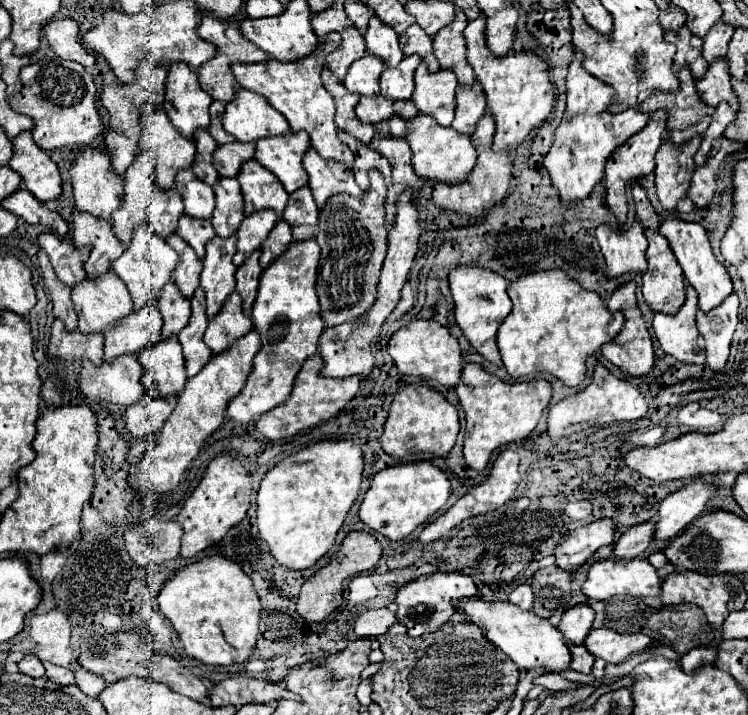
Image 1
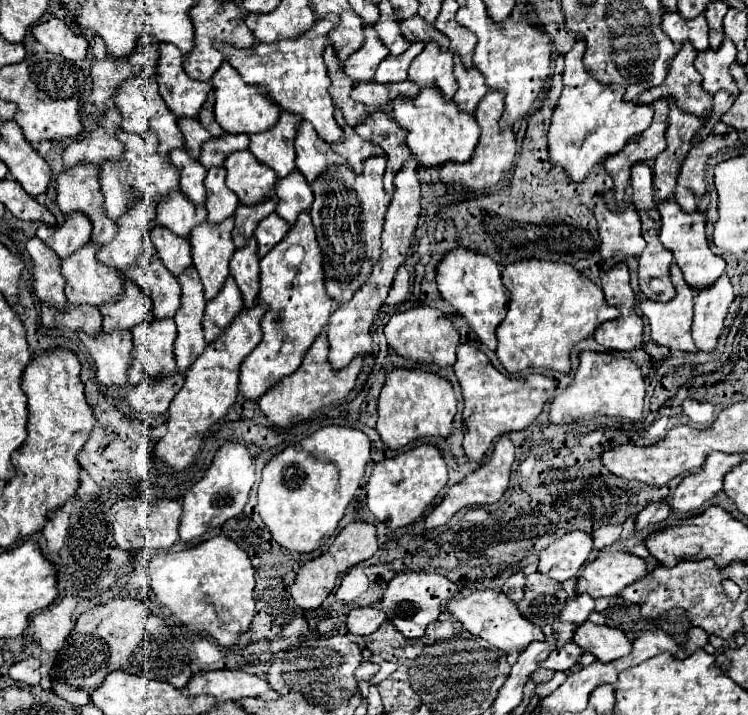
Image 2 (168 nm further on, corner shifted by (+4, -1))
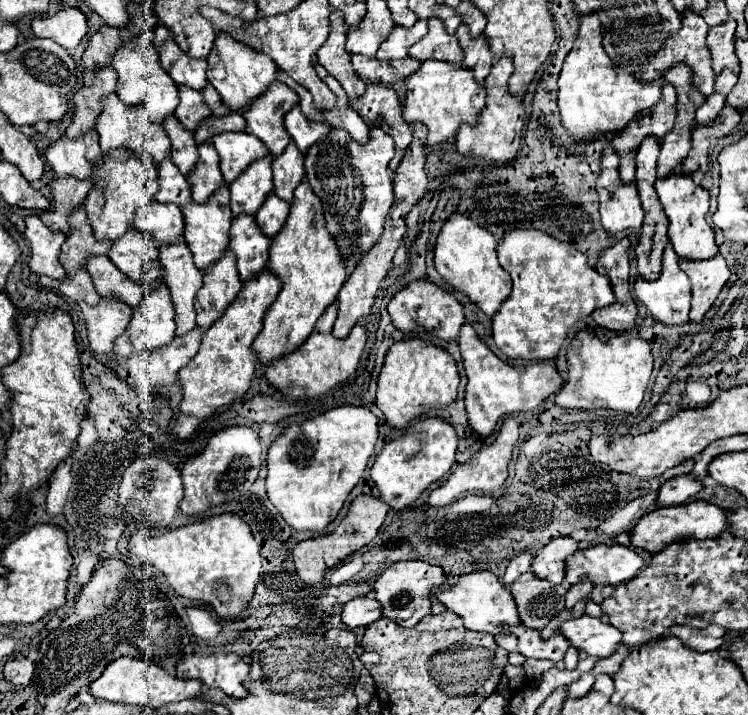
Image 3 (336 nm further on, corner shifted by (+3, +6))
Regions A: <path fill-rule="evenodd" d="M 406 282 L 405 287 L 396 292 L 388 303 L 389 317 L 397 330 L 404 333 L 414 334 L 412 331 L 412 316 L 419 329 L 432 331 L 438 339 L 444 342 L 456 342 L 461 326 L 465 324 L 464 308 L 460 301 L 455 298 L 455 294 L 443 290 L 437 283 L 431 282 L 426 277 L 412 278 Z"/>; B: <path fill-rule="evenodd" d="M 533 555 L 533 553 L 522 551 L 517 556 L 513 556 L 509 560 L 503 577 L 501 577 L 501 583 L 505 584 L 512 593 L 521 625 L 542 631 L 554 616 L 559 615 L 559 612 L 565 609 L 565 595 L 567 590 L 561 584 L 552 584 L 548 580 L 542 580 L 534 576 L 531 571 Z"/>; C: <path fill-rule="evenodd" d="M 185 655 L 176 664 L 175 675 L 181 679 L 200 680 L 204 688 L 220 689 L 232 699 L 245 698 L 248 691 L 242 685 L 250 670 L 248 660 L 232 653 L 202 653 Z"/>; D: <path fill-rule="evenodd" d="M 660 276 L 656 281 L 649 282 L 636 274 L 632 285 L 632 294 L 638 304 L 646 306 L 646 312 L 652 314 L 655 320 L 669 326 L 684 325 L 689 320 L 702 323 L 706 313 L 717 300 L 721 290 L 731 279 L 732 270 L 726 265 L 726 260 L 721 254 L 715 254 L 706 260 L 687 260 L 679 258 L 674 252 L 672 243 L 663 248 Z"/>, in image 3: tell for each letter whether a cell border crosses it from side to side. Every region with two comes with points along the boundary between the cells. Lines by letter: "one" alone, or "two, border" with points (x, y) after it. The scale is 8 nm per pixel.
A: one
B: two, border (530, 571), (520, 573), (508, 586)
C: one
D: two, border (679, 258), (679, 268), (688, 278), (690, 284), (689, 319)

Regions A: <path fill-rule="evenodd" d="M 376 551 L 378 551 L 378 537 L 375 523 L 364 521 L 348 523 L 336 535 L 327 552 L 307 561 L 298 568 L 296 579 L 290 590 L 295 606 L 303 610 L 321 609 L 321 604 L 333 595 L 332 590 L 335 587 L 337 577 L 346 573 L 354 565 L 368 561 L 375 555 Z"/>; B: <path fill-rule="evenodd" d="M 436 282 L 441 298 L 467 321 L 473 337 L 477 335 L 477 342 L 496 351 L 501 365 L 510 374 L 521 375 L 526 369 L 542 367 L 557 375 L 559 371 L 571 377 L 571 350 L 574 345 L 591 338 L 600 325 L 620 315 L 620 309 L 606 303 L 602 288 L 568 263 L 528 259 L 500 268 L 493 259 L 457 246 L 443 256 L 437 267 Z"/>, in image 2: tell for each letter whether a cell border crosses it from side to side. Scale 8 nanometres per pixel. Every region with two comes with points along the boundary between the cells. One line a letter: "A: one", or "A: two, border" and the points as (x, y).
A: one
B: two, border (502, 268), (502, 284), (509, 293), (509, 302), (505, 316), (495, 329), (496, 350)

